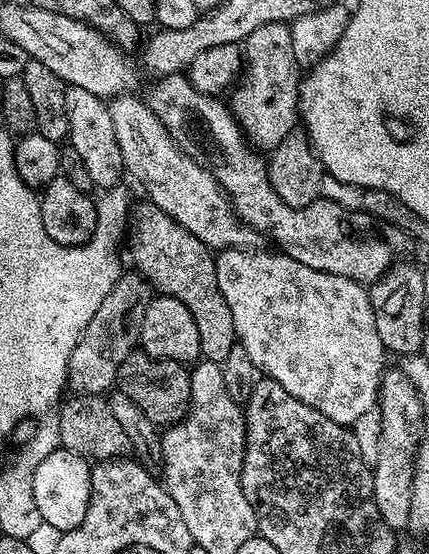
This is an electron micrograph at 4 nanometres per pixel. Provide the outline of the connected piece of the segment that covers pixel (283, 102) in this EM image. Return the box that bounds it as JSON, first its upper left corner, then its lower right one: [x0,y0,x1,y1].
[229,23,301,152]

